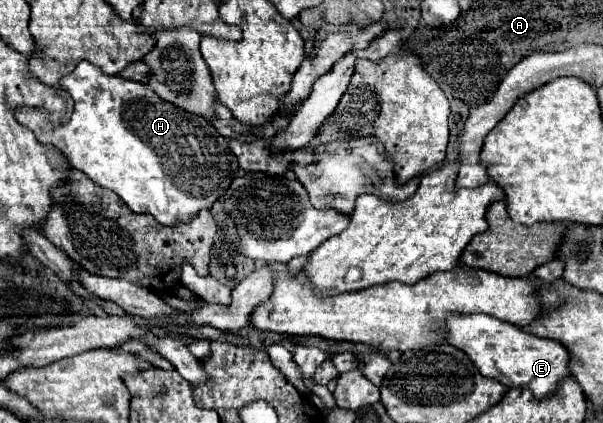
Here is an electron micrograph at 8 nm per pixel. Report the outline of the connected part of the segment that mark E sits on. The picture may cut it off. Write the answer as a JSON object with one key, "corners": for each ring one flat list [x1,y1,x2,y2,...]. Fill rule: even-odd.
{"corners":[[454,315,448,317,448,337,446,343,464,349,468,357,476,363,484,377,496,379,506,387,528,387,536,399,552,395,560,381,570,375,570,353,566,347,552,339,540,339,524,329,500,321,490,315]]}

